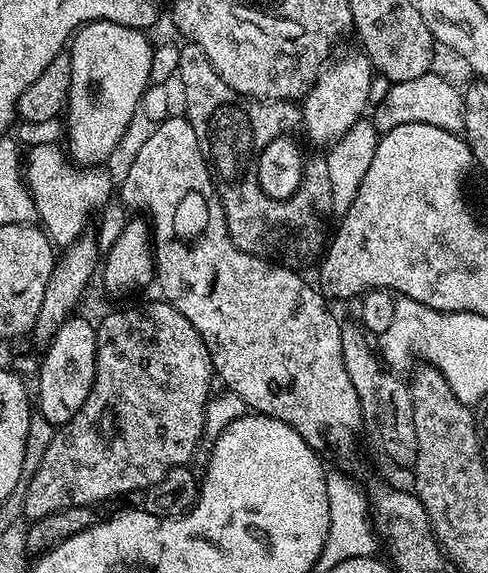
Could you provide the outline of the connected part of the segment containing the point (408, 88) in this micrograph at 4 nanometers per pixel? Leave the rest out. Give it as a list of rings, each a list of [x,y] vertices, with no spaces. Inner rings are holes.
[[[431,71],[416,79],[393,82],[387,95],[375,104],[372,122],[377,134],[389,133],[405,123],[429,123],[430,126],[459,134],[464,128],[463,94],[459,88]]]

